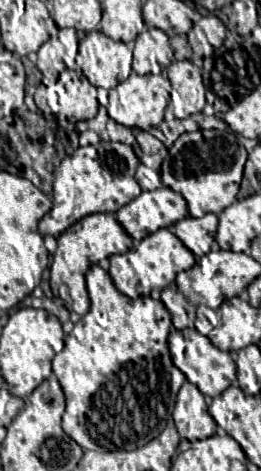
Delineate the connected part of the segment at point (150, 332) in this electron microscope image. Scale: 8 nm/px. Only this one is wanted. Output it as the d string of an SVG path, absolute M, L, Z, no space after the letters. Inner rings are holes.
M92 266L86 272L86 286L90 294L90 312L74 324L74 330L64 340L64 350L52 360L52 370L66 394L62 428L86 450L136 450L164 430L174 410L178 390L170 386L174 364L168 352L172 320L160 300L152 300L150 296L130 300L118 292L110 274L100 266Z

